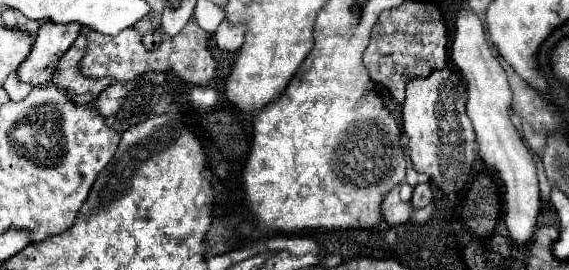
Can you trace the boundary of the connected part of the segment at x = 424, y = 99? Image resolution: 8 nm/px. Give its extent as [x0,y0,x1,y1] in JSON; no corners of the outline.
[402,67,476,191]

